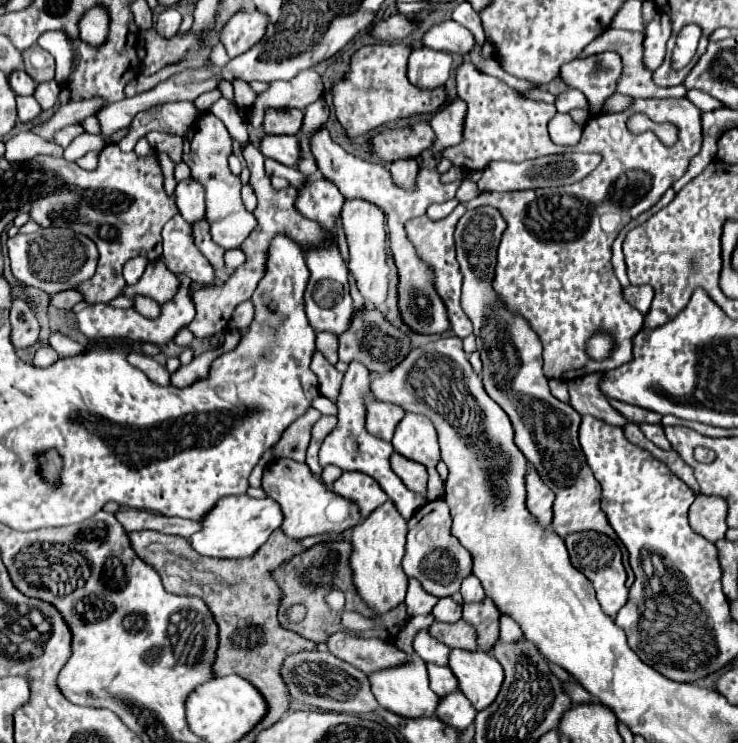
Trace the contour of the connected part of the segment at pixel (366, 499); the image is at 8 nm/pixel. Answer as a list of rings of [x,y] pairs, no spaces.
[[[343,472],[341,478],[333,482],[333,490],[357,502],[363,518],[387,500],[387,494],[377,486],[377,482],[363,472]]]

